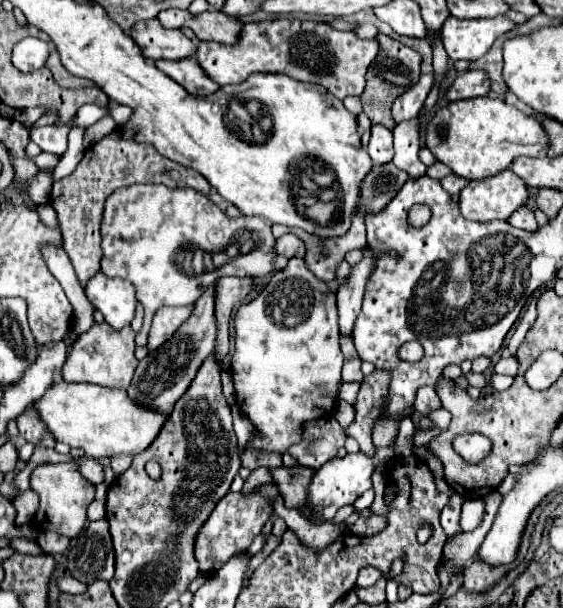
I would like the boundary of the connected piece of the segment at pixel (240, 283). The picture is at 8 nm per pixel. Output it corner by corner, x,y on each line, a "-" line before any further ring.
219,277
215,281
215,323
217,323
217,341
215,341
215,359
221,365
223,357
229,351
229,319
233,307
241,303
247,293
253,289
251,277

